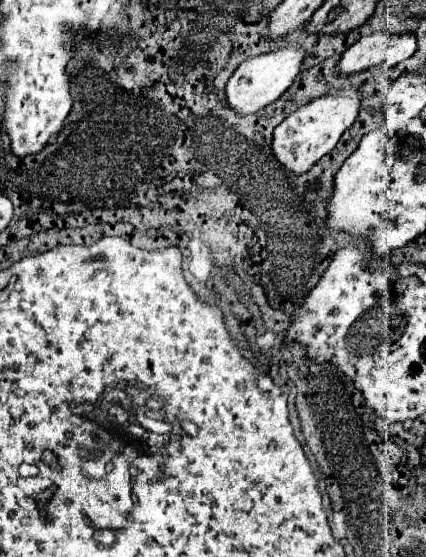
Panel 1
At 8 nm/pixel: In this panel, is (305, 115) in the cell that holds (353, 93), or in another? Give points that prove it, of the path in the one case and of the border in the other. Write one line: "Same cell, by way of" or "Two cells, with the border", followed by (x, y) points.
Same cell, by way of (353, 102)

